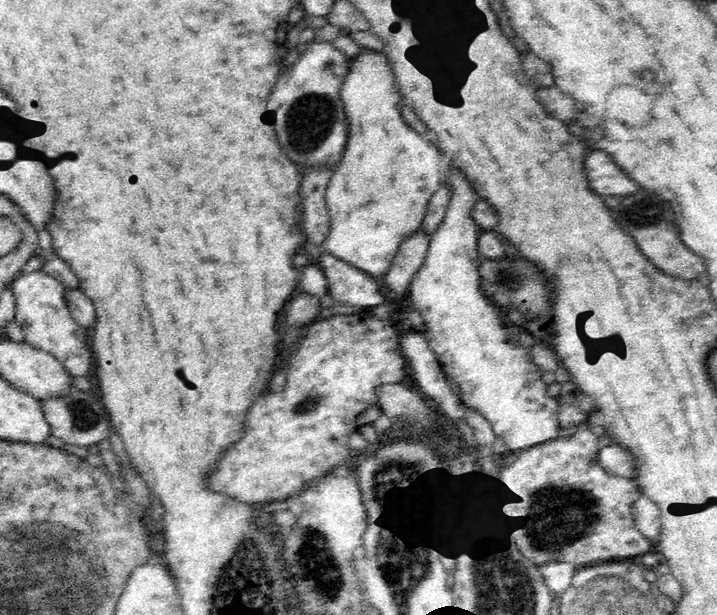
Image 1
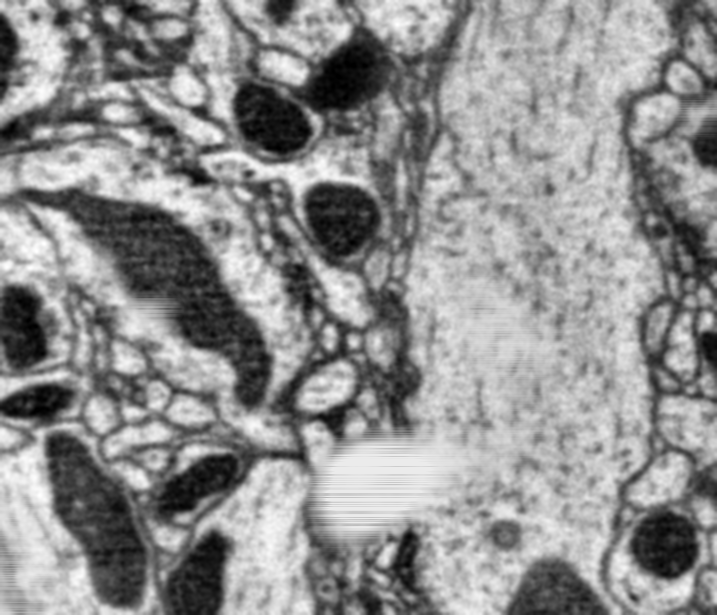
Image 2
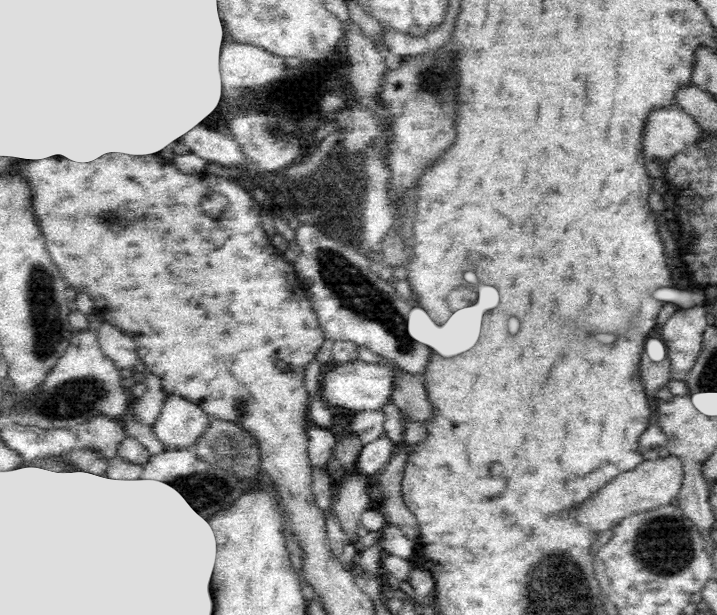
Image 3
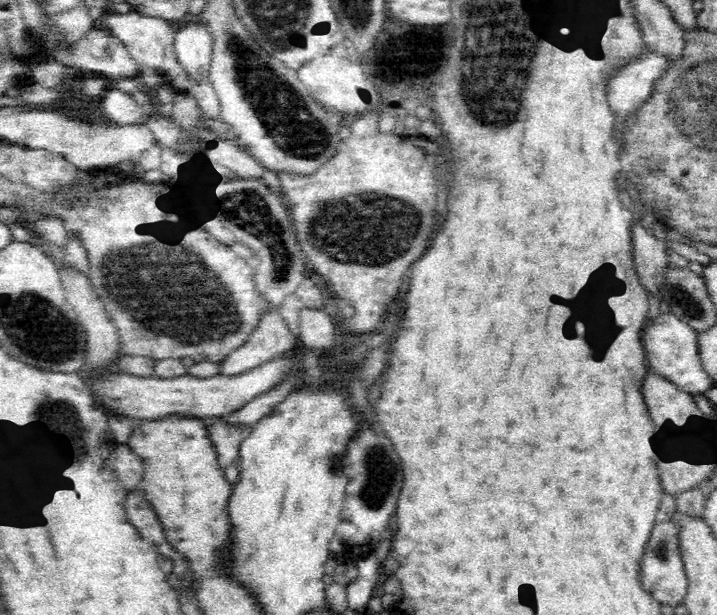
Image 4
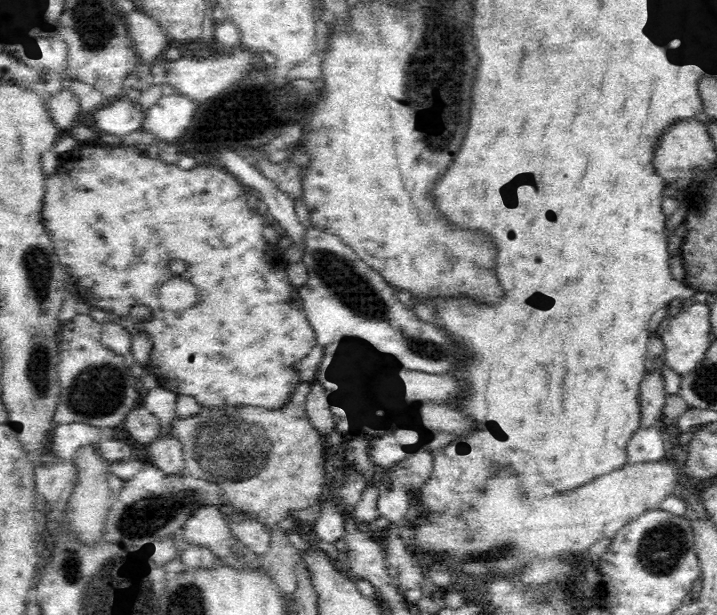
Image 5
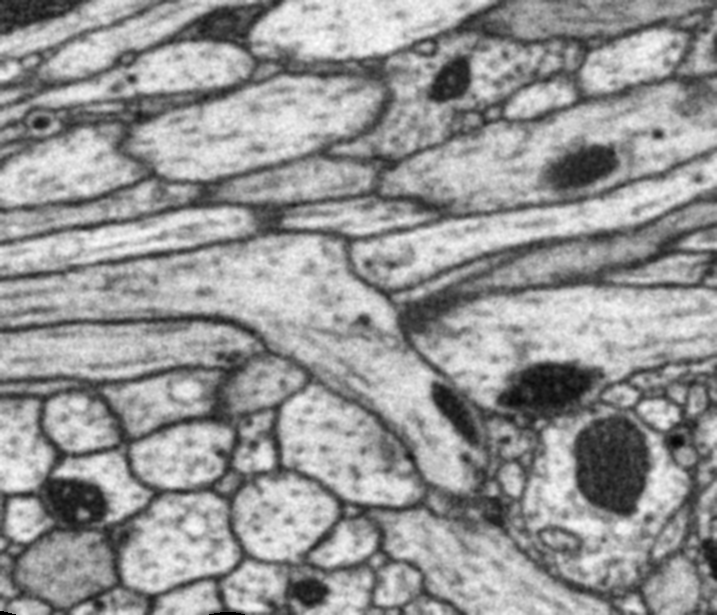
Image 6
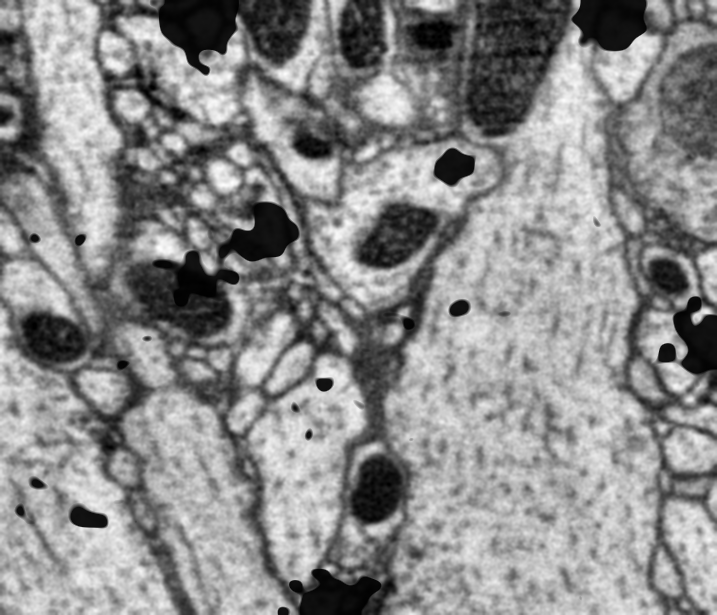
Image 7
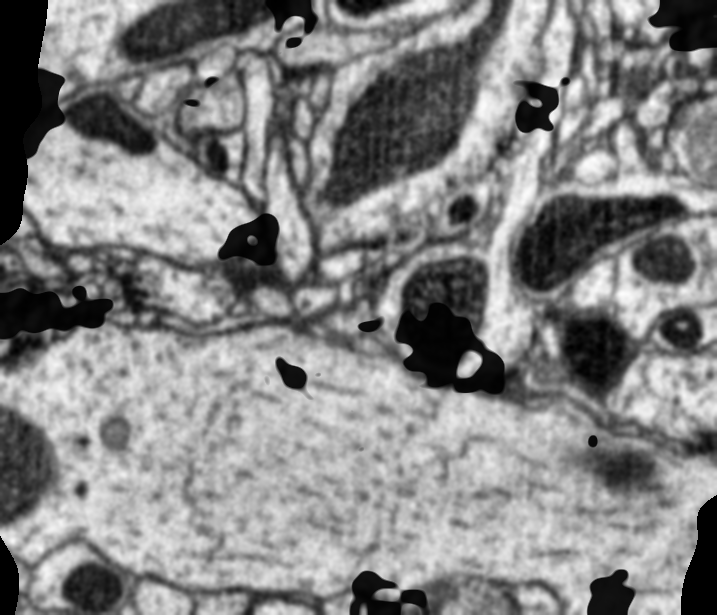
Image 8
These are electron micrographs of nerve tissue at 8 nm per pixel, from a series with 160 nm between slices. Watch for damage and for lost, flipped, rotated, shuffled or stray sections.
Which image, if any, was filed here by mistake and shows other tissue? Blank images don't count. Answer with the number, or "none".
6

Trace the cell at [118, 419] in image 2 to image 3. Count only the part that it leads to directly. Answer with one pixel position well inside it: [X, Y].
[103, 433]

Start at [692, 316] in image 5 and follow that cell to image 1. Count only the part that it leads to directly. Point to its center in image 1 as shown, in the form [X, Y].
[42, 312]

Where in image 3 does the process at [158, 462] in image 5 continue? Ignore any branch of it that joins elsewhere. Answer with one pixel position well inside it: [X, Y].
[180, 423]

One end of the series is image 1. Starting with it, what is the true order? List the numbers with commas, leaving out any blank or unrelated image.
1, 7, 4, 8, 2, 3, 5

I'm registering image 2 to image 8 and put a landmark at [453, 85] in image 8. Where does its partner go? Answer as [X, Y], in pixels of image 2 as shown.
[128, 235]

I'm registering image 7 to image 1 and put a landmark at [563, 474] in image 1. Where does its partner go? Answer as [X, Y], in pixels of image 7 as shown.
[189, 105]

